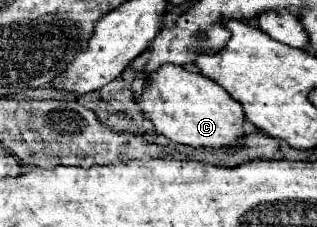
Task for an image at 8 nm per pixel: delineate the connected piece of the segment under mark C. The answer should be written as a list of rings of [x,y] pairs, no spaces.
[[[163,65],[151,77],[145,77],[141,109],[155,129],[179,145],[195,149],[233,149],[241,147],[245,131],[243,107],[209,77],[175,65]]]

